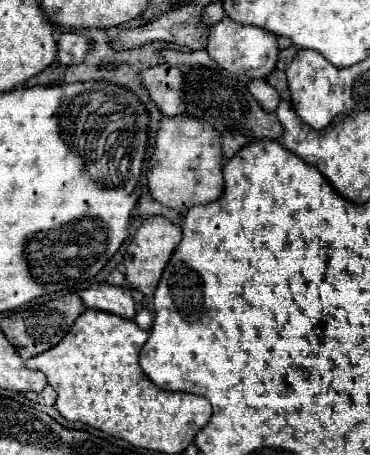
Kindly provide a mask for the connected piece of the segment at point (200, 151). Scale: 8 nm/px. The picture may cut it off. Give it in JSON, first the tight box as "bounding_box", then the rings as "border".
{"bounding_box":[147,115,223,213],"border":[[[189,115],[165,117],[161,119],[155,137],[157,137],[155,151],[147,159],[149,163],[147,185],[155,201],[185,213],[189,207],[211,203],[221,195],[223,189],[221,137],[209,123]]]}

